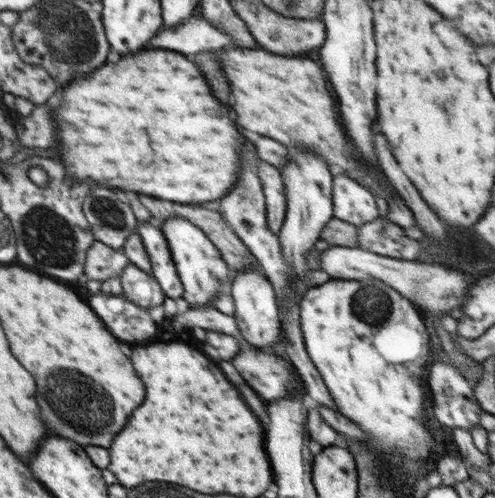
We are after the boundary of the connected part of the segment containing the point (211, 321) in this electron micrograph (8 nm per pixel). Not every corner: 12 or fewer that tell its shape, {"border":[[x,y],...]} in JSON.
{"border":[[190,305],[174,318],[174,328],[204,330],[243,338],[236,319],[216,310]]}

